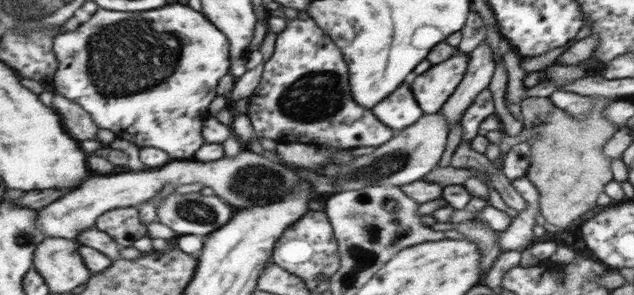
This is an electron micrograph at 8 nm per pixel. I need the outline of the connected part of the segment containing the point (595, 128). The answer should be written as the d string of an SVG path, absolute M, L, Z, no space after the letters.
M548 97L547 98L526 98L526 99L522 100L519 103L520 112L521 112L522 131L520 132L520 134L518 134L518 136L507 136L504 133L504 136L502 136L502 138L500 138L500 144L498 144L500 155L501 155L501 157L500 157L501 162L499 164L491 163L493 168L502 170L501 163L503 162L504 157L506 157L506 153L509 151L510 147L515 145L515 144L518 144L522 141L528 141L528 143L530 143L530 158L529 158L528 168L526 169L526 172L525 172L524 175L536 187L536 191L538 192L538 201L537 202L538 202L538 205L539 205L539 211L540 211L540 214L543 216L545 222L553 224L554 226L557 226L561 230L564 229L564 228L570 228L570 224L578 224L578 220L590 220L590 216L594 216L594 212L602 212L602 196L606 196L606 194L605 194L605 184L606 184L606 182L610 182L610 180L612 180L612 174L610 174L610 158L608 158L608 156L604 156L604 154L602 154L602 146L604 146L604 143L606 143L606 141L608 141L608 139L610 139L610 137L612 137L612 135L615 134L615 132L618 130L618 126L611 124L609 121L606 121L604 118L601 118L602 109L604 109L604 107L606 107L606 105L608 105L608 103L610 103L612 101L612 99L602 98L602 97L589 97L589 98L593 98L592 110L590 110L590 112L588 112L588 116L585 116L585 118L583 120L580 120L580 121L575 120L573 118L573 116L570 116L570 114L566 114L566 112L564 112L564 110L562 110L560 108L556 108L556 106L553 105L553 103L549 100Z

